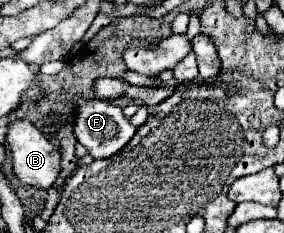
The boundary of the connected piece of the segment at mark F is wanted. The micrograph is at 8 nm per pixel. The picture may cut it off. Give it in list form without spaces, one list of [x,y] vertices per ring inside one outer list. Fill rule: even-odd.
[[[73,98],[75,104],[75,136],[77,140],[89,150],[89,154],[93,158],[109,158],[113,154],[117,154],[135,134],[135,126],[131,126],[131,122],[123,116],[121,108],[109,104],[109,102],[101,102],[101,100],[85,100],[85,98]]]

